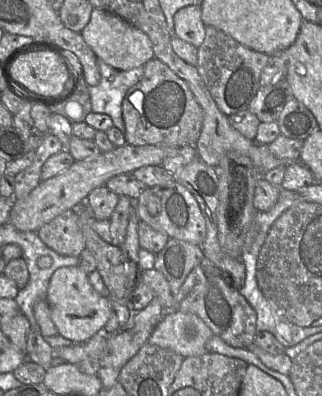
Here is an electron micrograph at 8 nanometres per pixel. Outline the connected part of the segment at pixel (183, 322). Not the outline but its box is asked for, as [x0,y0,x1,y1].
[148,309,213,358]

